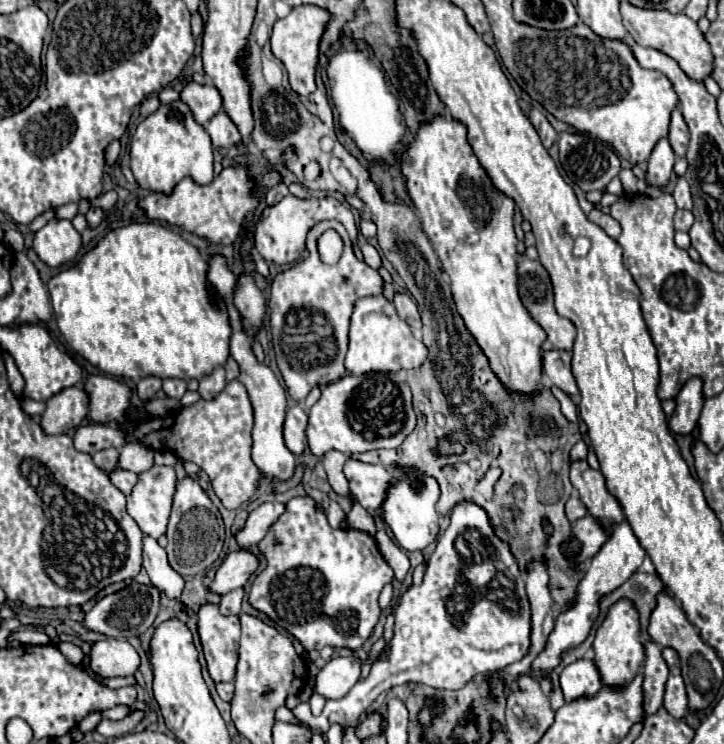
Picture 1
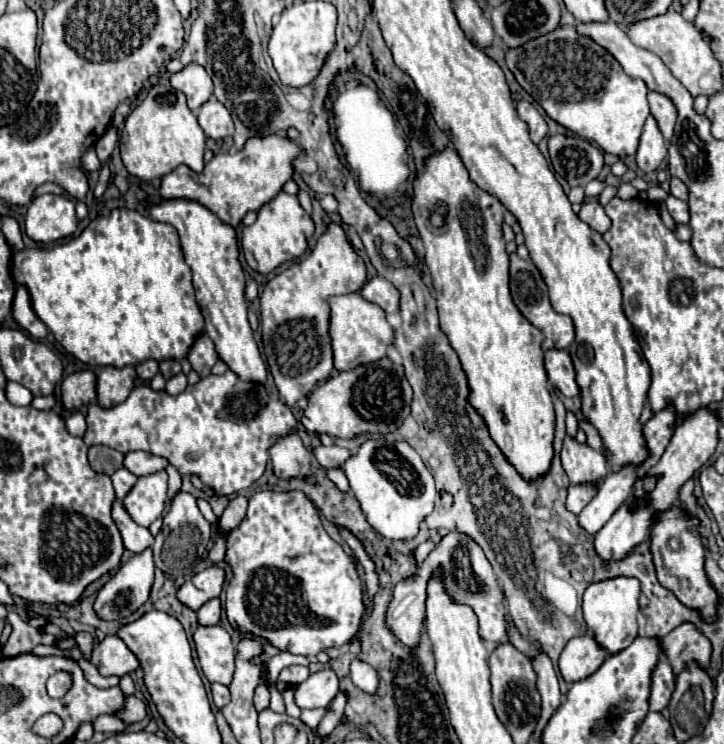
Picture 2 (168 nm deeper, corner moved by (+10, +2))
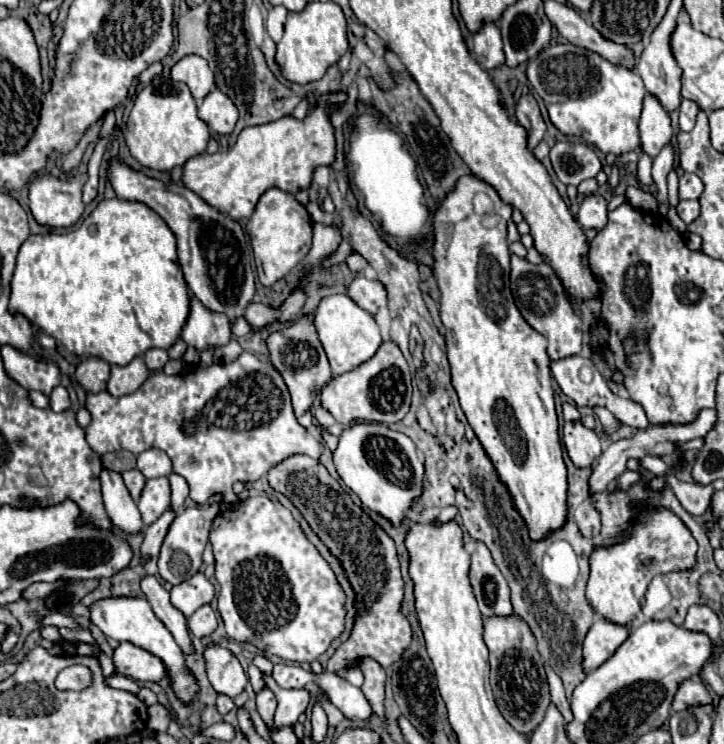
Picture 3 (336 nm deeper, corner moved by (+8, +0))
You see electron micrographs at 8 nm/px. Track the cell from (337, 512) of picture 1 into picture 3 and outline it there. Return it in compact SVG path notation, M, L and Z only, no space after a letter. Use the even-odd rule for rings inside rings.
M365 658L359 662L359 668L365 676L365 682L361 686L365 698L369 700L373 712L379 716L381 724L387 726L387 716L385 716L385 670L371 658Z

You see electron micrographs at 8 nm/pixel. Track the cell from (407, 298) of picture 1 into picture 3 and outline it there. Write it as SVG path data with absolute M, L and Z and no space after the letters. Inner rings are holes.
M357 276L349 288L347 288L347 296L357 302L363 310L367 310L369 314L375 314L381 306L387 304L387 294L381 282L375 280L367 280L365 276Z

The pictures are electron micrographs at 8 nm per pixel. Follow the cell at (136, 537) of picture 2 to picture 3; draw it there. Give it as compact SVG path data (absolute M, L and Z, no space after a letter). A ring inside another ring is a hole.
M103 468L99 474L101 480L101 494L105 512L111 518L115 526L119 526L123 532L139 532L143 528L137 504L129 496L123 478L119 472Z

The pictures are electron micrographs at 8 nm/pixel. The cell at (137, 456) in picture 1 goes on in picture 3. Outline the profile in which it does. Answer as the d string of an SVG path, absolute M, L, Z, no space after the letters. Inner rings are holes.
M145 450L137 456L137 468L143 472L145 478L159 478L169 476L173 472L171 458L163 450Z

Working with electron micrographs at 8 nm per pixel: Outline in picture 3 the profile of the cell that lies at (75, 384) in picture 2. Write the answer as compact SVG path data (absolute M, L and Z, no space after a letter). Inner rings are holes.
M89 356L85 358L79 366L77 366L77 372L75 372L75 378L77 382L87 390L87 392L101 392L105 390L107 386L107 380L109 380L109 370L111 366L101 360L101 358L95 358L95 356Z

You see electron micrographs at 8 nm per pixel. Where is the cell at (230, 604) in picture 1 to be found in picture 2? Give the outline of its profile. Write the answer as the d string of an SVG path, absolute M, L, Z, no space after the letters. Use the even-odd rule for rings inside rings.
M213 598L213 600L205 602L205 604L197 610L197 622L203 624L203 626L217 624L217 622L219 622L219 616L221 616L221 600L219 600L219 598Z

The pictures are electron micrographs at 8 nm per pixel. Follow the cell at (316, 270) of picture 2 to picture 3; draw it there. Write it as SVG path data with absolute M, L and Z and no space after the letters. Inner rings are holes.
M313 316L301 318L297 322L291 322L283 330L273 332L267 338L267 346L269 346L273 366L281 372L281 376L283 376L283 380L291 392L293 410L295 410L295 416L299 418L311 408L319 388L323 388L331 380L331 368L329 368L325 350L317 338L317 332L313 326Z

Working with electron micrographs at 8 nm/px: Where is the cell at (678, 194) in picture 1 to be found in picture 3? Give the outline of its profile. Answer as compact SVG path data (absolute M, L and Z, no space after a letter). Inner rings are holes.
M685 172L679 178L679 198L681 200L695 200L701 196L701 192L703 192L703 182L699 176Z

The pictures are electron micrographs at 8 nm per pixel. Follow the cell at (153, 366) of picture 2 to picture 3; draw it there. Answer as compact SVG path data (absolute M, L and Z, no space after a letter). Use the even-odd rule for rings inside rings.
M151 348L145 352L145 364L153 372L161 370L167 360L169 360L169 356L167 356L167 350L163 350L163 348Z

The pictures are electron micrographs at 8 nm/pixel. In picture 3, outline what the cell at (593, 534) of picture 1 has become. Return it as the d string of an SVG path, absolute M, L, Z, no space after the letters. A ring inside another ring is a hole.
M625 470L617 480L615 480L615 484L617 484L617 488L621 488L621 490L627 490L633 482L639 482L641 480L641 470Z

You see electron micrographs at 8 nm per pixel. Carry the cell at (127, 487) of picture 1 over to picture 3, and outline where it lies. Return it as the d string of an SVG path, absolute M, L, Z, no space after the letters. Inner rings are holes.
M135 468L135 470L127 470L127 472L123 472L123 480L125 480L125 486L129 488L131 498L137 502L139 496L141 496L143 484L145 484L145 476Z

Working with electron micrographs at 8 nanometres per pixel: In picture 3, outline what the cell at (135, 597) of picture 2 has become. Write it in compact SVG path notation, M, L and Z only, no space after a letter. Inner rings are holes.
M167 508L151 526L147 526L147 532L145 532L145 540L143 540L143 546L141 546L141 554L143 558L149 558L149 556L157 556L159 554L159 548L163 544L163 538L171 526L171 522L175 520L177 512L173 508Z

